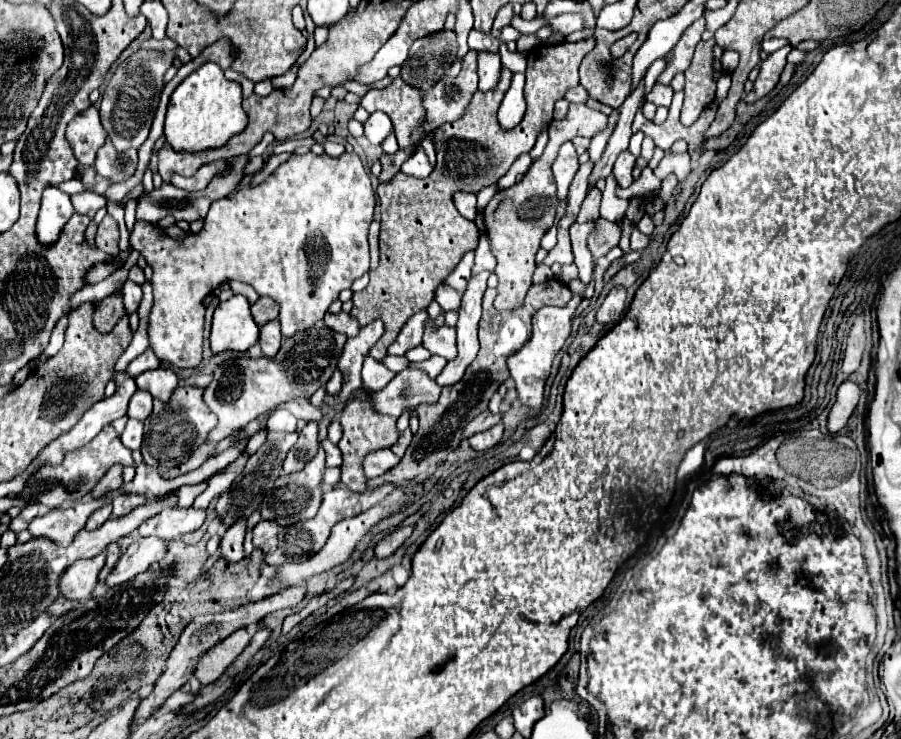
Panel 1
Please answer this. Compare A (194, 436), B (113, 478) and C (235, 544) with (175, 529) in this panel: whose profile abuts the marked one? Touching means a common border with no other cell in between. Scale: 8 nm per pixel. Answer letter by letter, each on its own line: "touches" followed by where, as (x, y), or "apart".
A: apart
B: apart
C: apart

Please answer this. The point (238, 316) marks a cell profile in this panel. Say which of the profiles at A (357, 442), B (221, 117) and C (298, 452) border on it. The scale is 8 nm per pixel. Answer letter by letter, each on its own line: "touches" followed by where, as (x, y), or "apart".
A: apart
B: apart
C: apart

